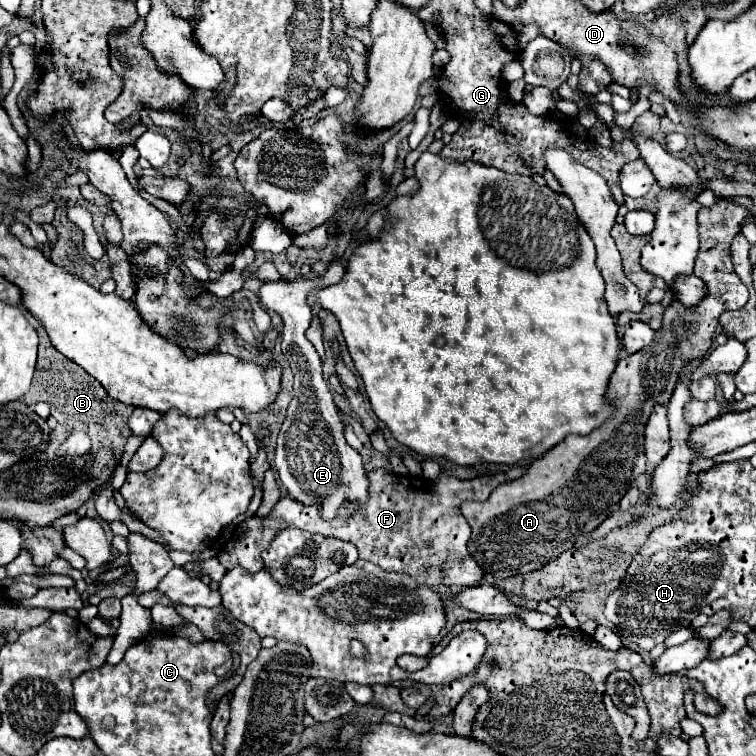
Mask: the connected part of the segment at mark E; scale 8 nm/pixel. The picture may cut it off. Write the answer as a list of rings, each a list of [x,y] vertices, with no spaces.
[[[302,273],[292,283],[279,283],[272,281],[262,281],[260,287],[260,302],[266,309],[276,311],[282,321],[284,321],[284,331],[282,331],[282,353],[286,355],[290,369],[294,373],[294,399],[288,407],[286,419],[280,427],[278,433],[278,445],[276,445],[276,469],[282,485],[288,489],[288,495],[302,505],[318,505],[320,507],[320,517],[324,519],[336,519],[340,505],[344,501],[356,503],[358,509],[362,509],[368,501],[368,473],[362,463],[362,457],[358,451],[354,451],[346,439],[344,439],[344,425],[338,417],[338,409],[334,403],[334,395],[328,389],[324,377],[322,377],[322,363],[320,357],[314,349],[314,345],[306,339],[306,329],[310,327],[312,321],[312,311],[308,307],[308,293],[316,289],[316,283],[310,283],[304,279]]]

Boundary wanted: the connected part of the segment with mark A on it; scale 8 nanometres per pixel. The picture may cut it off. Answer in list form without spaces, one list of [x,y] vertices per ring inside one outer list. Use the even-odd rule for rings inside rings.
[[[716,201],[712,207],[704,207],[698,213],[698,231],[700,231],[700,251],[696,259],[694,273],[704,279],[708,285],[708,299],[696,311],[686,311],[682,303],[672,303],[664,313],[662,327],[656,331],[652,347],[638,351],[634,355],[622,357],[616,365],[616,371],[610,379],[608,397],[614,399],[614,413],[608,423],[600,425],[590,435],[568,435],[562,443],[552,447],[544,457],[536,459],[528,471],[514,479],[498,485],[486,501],[464,501],[460,505],[462,515],[472,527],[472,557],[484,569],[484,573],[502,579],[512,575],[524,575],[544,567],[544,563],[556,559],[560,553],[574,547],[574,543],[588,533],[592,533],[614,509],[618,507],[622,495],[632,487],[638,475],[646,471],[646,455],[644,455],[644,429],[646,421],[656,405],[664,405],[670,401],[676,375],[680,371],[680,363],[684,359],[702,357],[712,347],[712,337],[718,325],[718,317],[726,309],[740,309],[748,301],[748,287],[738,279],[730,261],[730,243],[736,233],[740,233],[742,221],[750,217],[750,211],[734,201]]]

